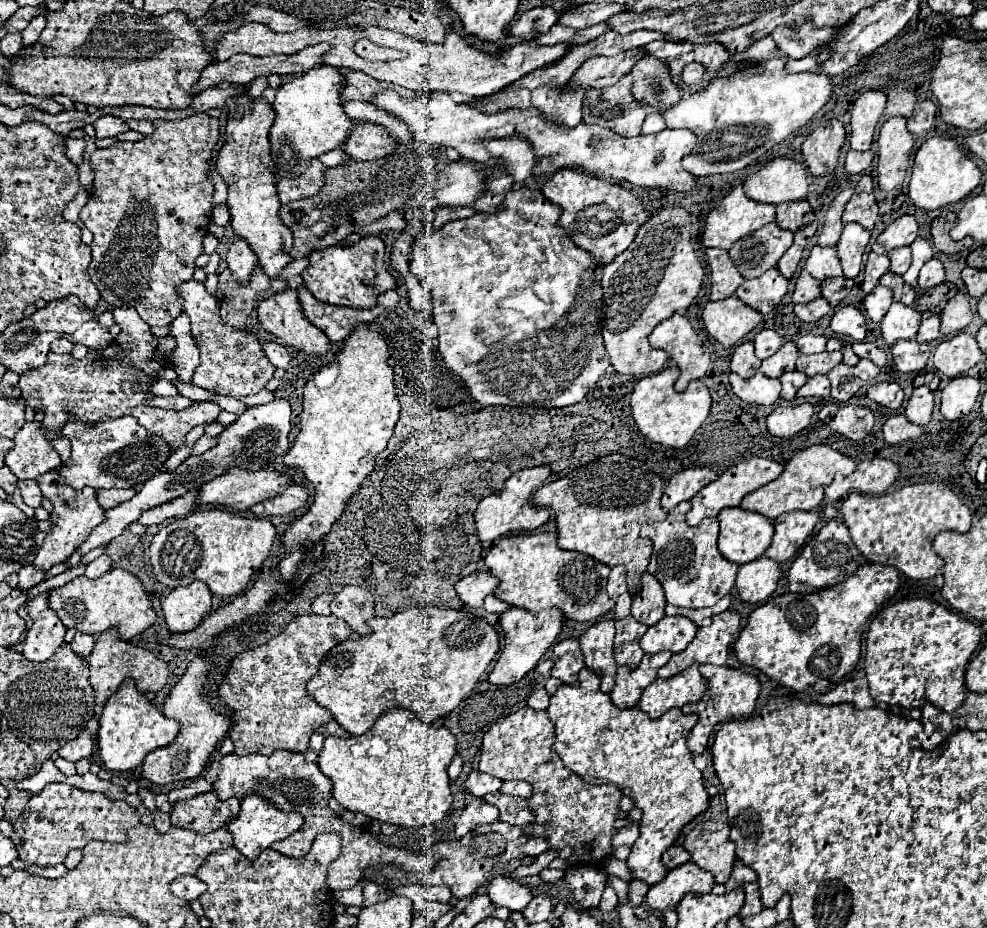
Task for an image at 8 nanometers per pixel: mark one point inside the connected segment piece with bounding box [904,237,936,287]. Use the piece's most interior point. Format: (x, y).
(922, 251)

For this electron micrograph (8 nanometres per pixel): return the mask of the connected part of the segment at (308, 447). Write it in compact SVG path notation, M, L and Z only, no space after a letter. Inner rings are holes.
M360 325L344 341L335 361L316 372L304 387L300 433L286 453L284 465L300 469L304 479L314 487L316 497L308 511L288 525L282 537L282 551L290 553L280 557L276 571L288 587L294 583L294 573L306 559L306 549L312 549L314 543L330 533L352 493L360 487L360 481L374 469L376 455L386 449L392 437L400 403L396 399L394 371L388 365L388 357L388 341L372 333L368 325Z

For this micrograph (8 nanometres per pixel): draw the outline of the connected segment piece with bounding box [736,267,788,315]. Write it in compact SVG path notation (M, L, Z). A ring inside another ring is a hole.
M776 267L768 269L764 275L756 279L746 279L736 289L736 297L740 297L746 305L764 315L772 307L776 307L786 293L788 293L788 279L782 277Z

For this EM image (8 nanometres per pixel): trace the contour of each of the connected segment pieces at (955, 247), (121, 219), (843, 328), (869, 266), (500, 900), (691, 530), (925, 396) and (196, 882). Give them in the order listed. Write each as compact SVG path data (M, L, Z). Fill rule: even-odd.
M942 211L934 221L932 221L932 243L938 251L942 253L960 253L964 249L962 243L952 241L950 229L956 225L956 215L952 211Z
M196 113L176 121L154 121L154 133L142 141L118 143L110 149L98 149L92 155L96 169L94 193L80 211L80 219L92 231L94 241L88 275L100 297L112 307L132 307L150 325L170 325L184 307L178 287L192 279L196 269L194 259L204 251L202 239L208 233L212 219L212 191L208 181L208 159L220 139L218 119L206 113Z
M844 305L834 311L830 319L830 329L838 335L850 335L852 339L862 341L866 337L866 319L856 307Z
M870 253L868 255L868 261L866 261L866 267L864 267L864 281L862 281L862 291L864 293L870 293L878 279L888 273L888 267L890 267L890 259L888 255L878 255L878 253Z
M496 873L492 877L488 887L488 897L494 905L508 905L508 909L514 911L524 911L532 901L532 893L504 873Z
M690 501L680 503L668 513L666 521L642 525L640 535L650 537L654 551L648 563L648 571L662 583L666 601L676 607L712 607L734 587L738 565L724 559L716 547L718 521L704 519L698 527L686 523L686 513L690 511Z
M916 387L914 393L912 393L912 397L908 399L904 415L912 423L926 425L930 421L932 407L934 407L934 393L928 387Z
M182 875L178 879L174 879L170 883L170 891L176 895L176 897L182 897L186 901L192 901L192 899L198 899L204 891L206 891L206 885L204 881L200 881L198 877L192 877L192 875Z

